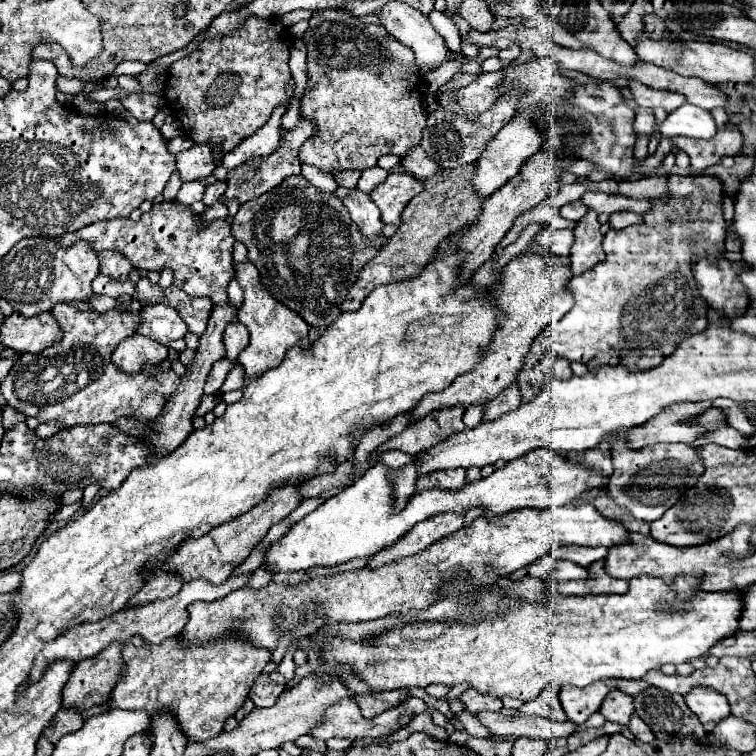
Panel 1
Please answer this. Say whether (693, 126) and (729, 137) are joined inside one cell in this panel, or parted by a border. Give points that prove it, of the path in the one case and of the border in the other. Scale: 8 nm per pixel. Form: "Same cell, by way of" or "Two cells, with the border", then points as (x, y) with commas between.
Two cells, with the border (671, 139), (677, 137), (688, 137), (709, 140), (717, 134), (718, 128)

